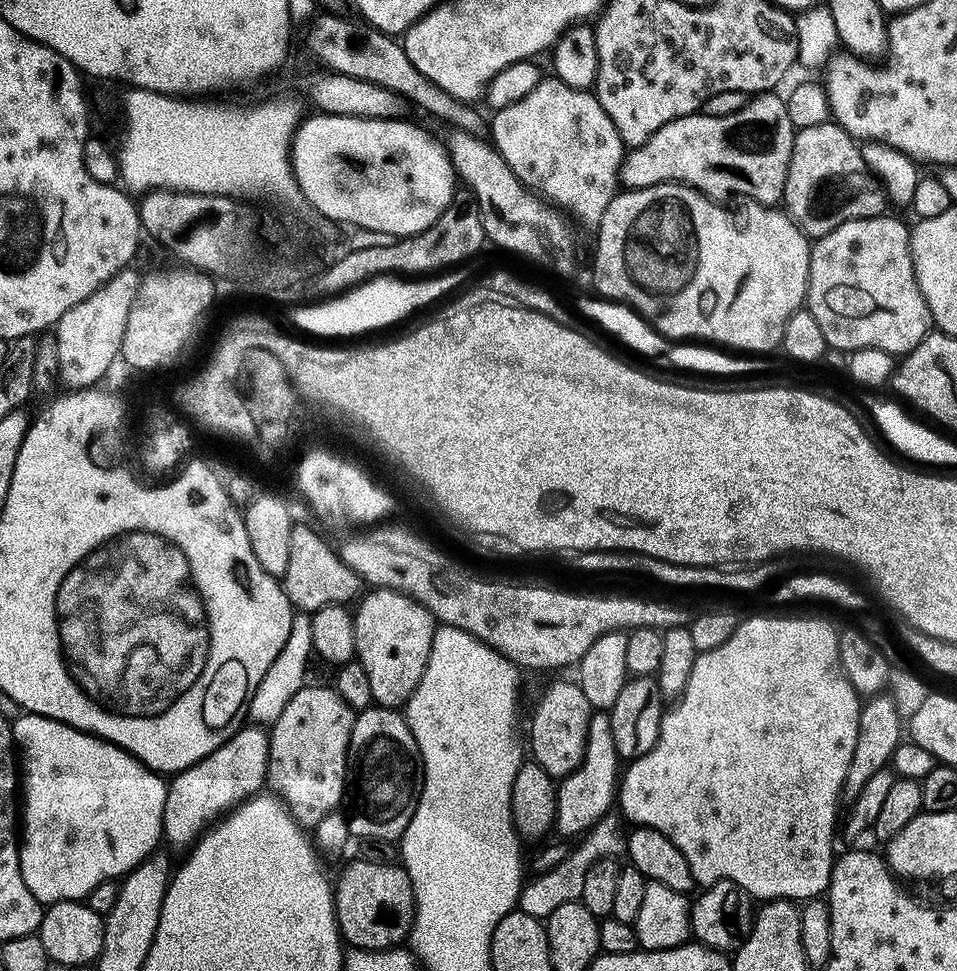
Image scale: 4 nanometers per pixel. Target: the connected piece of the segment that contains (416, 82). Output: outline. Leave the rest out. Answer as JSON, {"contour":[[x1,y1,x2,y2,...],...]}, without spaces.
{"contour":[[344,14,317,15,307,25,308,37,305,38,304,44,308,47,309,54,318,63,325,64,322,66,329,72,337,72,350,78,362,78,366,82,386,86,386,90,394,90,399,96,403,96,409,105,417,104,422,111,429,112,436,119,445,120,455,131,478,137,485,135,486,120,480,117,476,106,458,100,434,86,434,82,430,82,430,78,426,78,426,74,422,74,418,66,410,62,399,39,389,36,387,32,380,32,359,19,356,20,347,20]]}

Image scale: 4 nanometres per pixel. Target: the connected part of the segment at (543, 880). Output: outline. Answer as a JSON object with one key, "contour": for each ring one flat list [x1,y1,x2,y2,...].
{"contour":[[612,814,604,815,592,828,584,832,580,840,584,841,573,852,571,849,565,855,564,860,558,862,558,866,554,866,554,870,546,870,533,875,531,877,533,880,529,879,521,887,518,901,519,911,531,916,546,918,550,914,554,914,554,910,558,910,558,906,566,906,566,902,579,901,582,886,586,883,586,873,590,871,590,866,594,866,594,862,599,860,620,858,625,855,626,832,625,829,620,829,621,821,619,819,616,821,613,816]]}

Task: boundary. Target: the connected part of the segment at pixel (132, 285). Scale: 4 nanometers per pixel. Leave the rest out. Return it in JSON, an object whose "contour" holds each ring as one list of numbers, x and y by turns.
{"contour":[[129,266,110,278,90,298,78,306,66,310,54,326,56,332,56,364,64,375,67,387,72,390,90,388,101,383,100,379,112,368,112,363,121,355,120,343,130,318,130,310,138,298,141,273]]}

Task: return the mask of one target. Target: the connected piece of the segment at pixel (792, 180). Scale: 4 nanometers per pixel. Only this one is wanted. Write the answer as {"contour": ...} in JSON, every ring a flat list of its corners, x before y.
{"contour":[[835,122,796,129,782,204,793,222,813,241,830,234,842,222,885,215,889,198,870,166,866,166,860,149,851,132]]}

